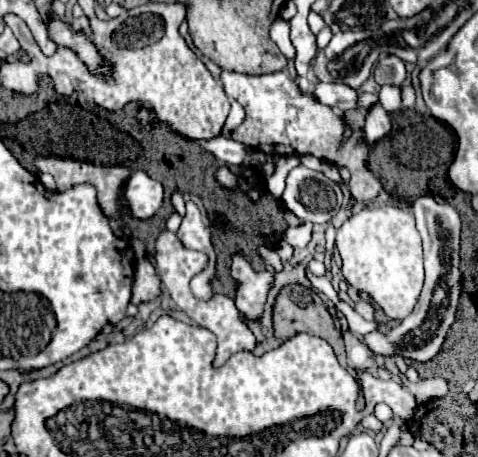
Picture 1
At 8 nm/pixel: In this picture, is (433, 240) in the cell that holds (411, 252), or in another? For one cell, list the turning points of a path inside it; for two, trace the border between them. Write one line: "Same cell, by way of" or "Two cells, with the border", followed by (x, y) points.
Two cells, with the border (400, 321), (408, 317), (417, 305), (425, 279), (423, 243), (420, 232), (416, 229), (413, 213), (409, 210), (408, 206)

